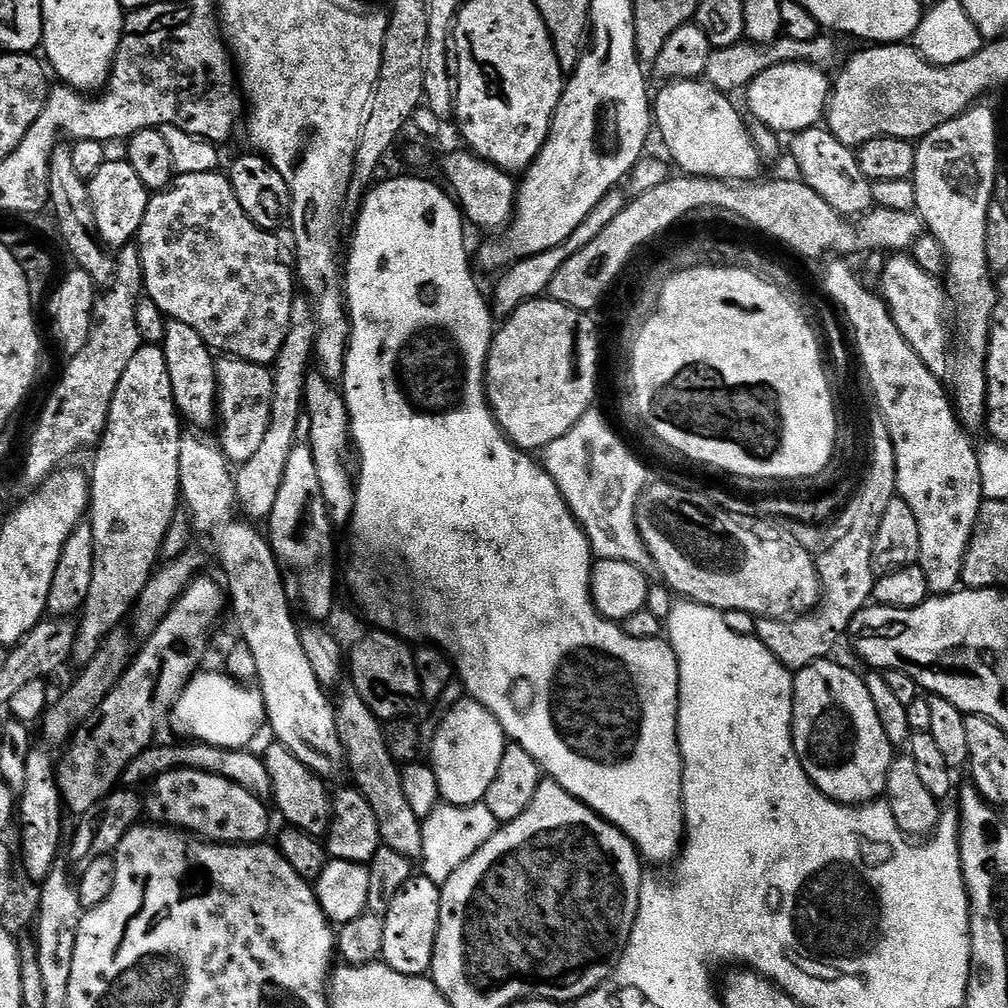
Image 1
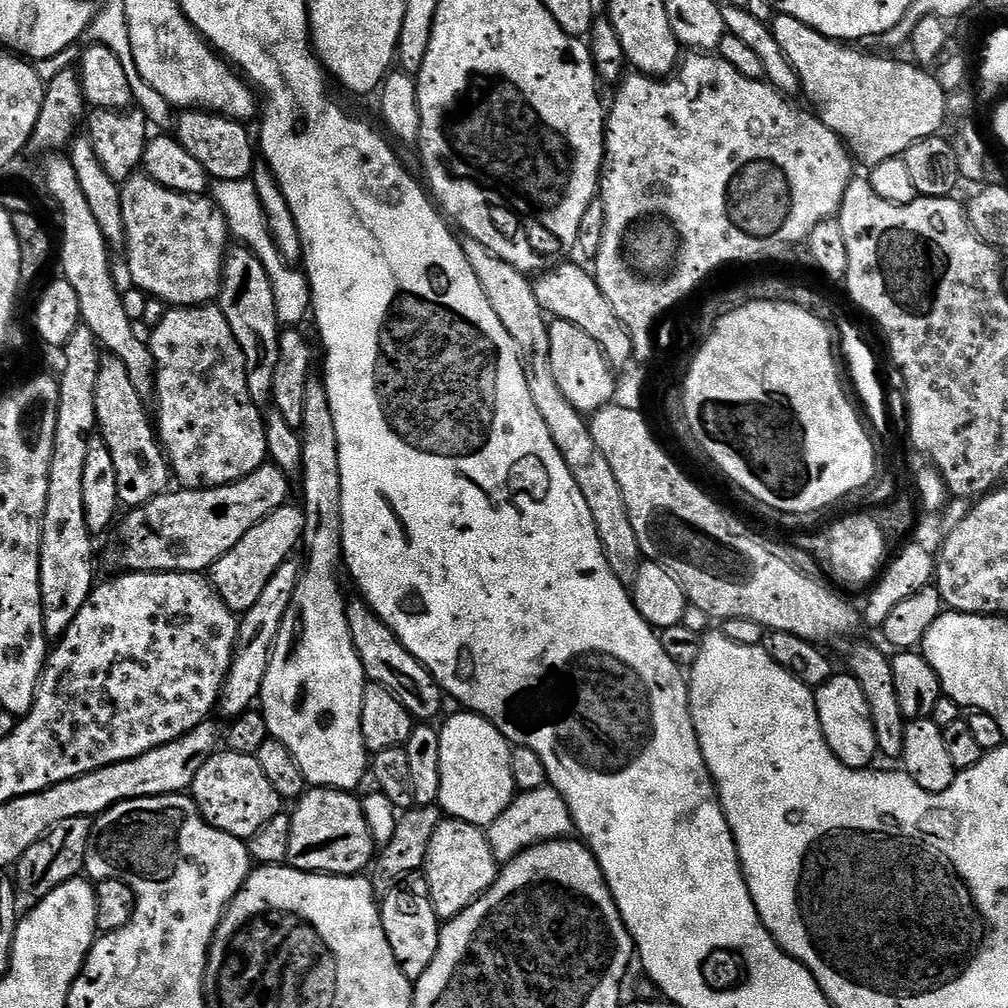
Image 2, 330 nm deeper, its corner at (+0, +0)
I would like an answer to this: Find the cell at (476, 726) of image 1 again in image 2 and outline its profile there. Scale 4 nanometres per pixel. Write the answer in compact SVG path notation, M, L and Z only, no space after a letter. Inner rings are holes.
M460 710L457 716L442 724L440 749L439 807L453 820L487 829L512 805L518 792L510 770L513 745L483 716Z

